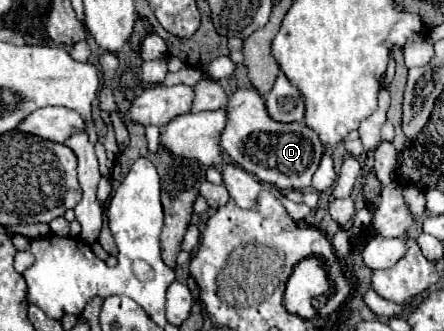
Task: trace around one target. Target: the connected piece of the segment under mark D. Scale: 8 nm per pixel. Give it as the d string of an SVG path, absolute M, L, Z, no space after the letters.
M237 90L227 102L227 126L221 134L221 148L243 170L255 174L261 182L273 184L279 190L305 190L323 158L323 144L315 130L303 122L275 122L267 114L265 102L255 90Z

